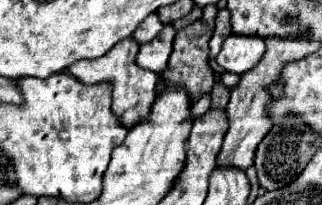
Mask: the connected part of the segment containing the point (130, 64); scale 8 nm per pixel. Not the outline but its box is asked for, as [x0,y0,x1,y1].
[68,37,158,127]

